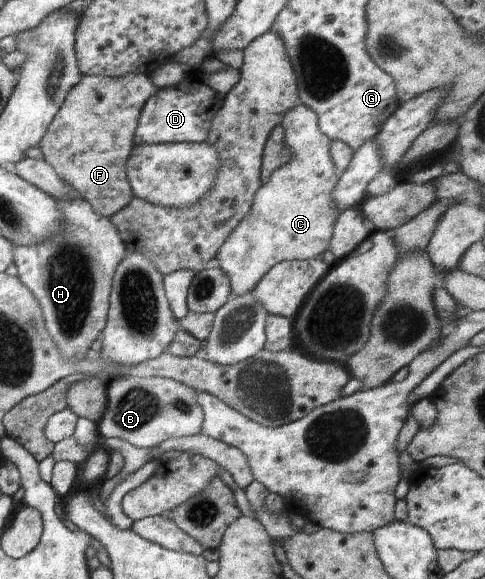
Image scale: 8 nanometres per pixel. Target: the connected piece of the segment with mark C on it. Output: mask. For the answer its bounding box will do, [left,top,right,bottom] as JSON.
[215,103,340,298]

